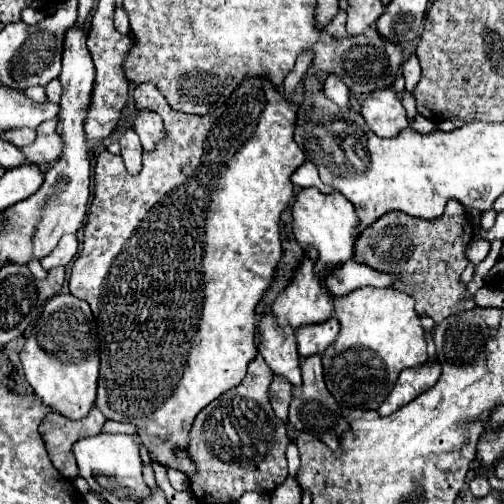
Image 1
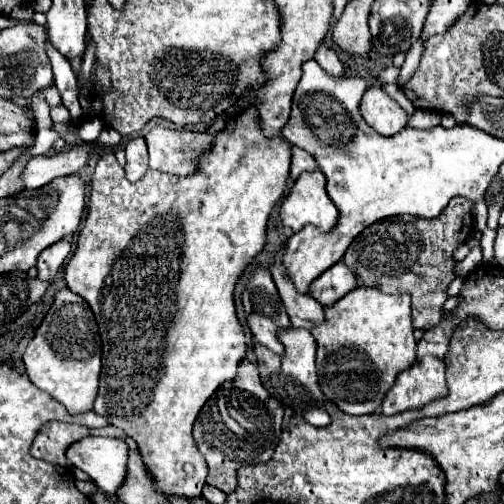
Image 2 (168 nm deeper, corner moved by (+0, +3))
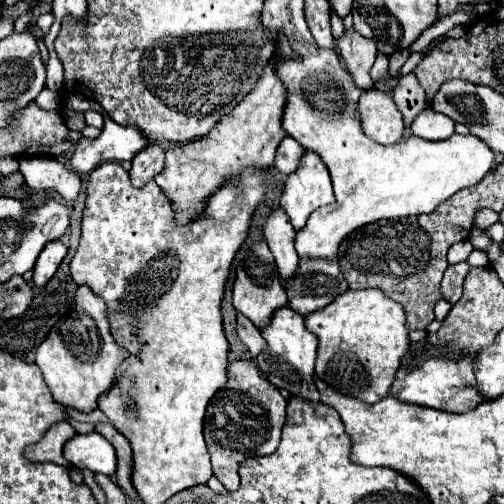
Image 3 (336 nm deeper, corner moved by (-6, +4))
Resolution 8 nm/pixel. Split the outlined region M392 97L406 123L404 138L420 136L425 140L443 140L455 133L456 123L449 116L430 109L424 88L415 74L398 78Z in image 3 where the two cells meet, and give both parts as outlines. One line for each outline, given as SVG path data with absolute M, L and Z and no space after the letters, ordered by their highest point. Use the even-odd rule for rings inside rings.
M406 74L406 76L398 78L398 81L392 92L392 97L400 112L402 112L406 123L404 138L408 138L412 136L410 124L413 123L417 114L423 111L425 107L428 107L429 104L426 101L424 88L421 87L419 79L415 77L415 74Z
M430 107L419 114L410 124L411 135L420 136L425 140L443 140L455 133L456 123L449 116L435 112Z

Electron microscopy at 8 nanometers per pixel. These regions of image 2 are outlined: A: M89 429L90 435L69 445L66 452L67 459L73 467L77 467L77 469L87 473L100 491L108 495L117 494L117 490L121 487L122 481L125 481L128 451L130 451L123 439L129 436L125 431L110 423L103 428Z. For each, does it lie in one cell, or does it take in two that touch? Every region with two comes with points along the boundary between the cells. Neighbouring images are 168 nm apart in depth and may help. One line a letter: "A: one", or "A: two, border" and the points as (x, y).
A: two, border (89, 435), (114, 436), (122, 440)

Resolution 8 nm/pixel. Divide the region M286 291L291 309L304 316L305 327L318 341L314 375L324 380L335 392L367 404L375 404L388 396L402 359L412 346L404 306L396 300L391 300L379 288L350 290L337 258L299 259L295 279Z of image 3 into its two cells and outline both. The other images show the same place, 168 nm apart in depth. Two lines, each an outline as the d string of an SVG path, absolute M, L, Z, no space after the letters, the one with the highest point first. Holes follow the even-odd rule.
M299 259L295 279L287 287L291 309L306 316L321 310L349 290L338 259Z
M379 288L349 289L325 308L307 314L304 321L307 330L313 333L318 341L314 375L324 380L335 392L367 404L375 404L388 396L402 359L412 346L406 326L406 312L400 302L391 300Z

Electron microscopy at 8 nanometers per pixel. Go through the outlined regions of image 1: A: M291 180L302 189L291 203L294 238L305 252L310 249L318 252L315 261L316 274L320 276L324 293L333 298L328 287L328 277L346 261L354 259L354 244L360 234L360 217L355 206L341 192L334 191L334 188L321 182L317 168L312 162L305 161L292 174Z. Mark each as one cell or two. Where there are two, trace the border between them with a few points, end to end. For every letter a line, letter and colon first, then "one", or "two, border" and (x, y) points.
A: two, border (302, 189), (313, 186), (322, 193), (334, 191)

